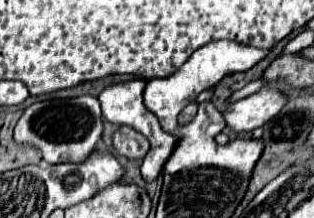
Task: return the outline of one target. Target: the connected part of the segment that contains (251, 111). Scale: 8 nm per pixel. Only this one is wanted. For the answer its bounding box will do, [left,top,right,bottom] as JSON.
[223,86,285,134]

